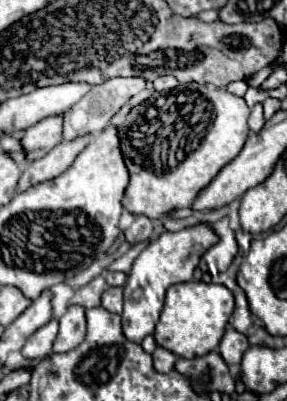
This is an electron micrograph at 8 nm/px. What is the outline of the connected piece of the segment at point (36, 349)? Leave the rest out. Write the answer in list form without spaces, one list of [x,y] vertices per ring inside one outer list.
[[[52,319],[44,327],[40,327],[22,347],[22,355],[26,359],[44,359],[52,353],[52,343],[58,335],[58,319]]]

